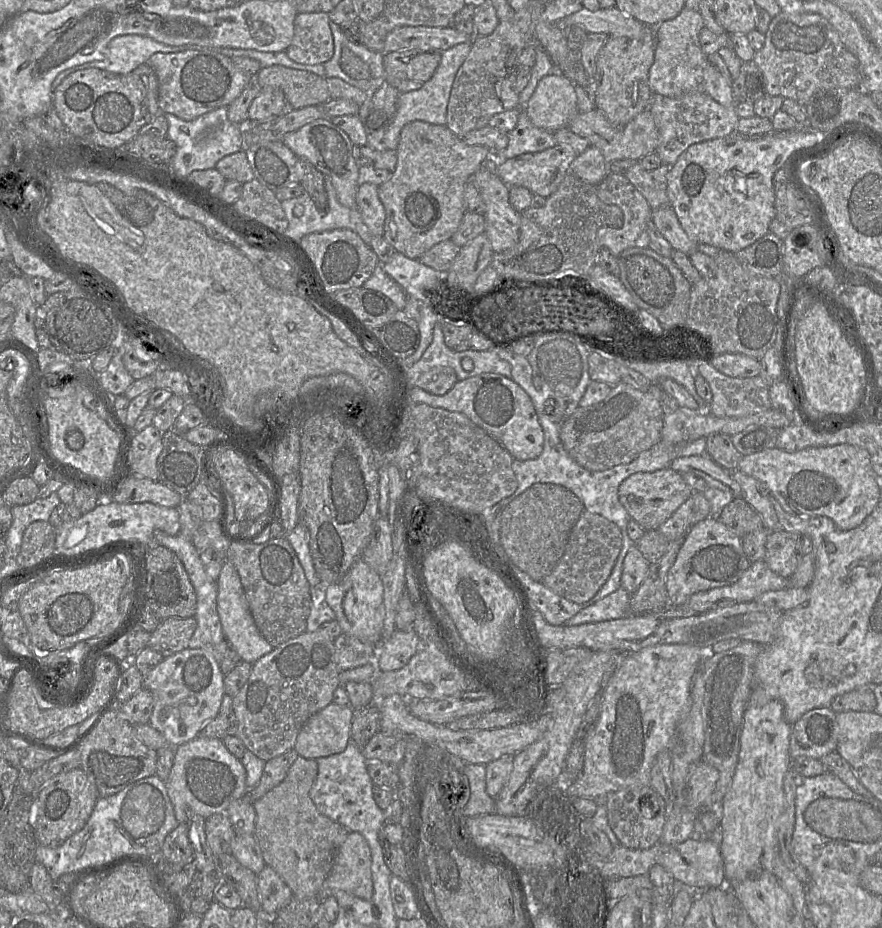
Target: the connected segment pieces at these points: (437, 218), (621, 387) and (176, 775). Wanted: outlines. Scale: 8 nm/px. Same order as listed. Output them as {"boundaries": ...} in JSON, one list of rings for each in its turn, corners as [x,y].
{"boundaries":[[[[419,120],[407,123],[400,132],[396,168],[392,176],[378,187],[378,196],[386,213],[383,234],[386,241],[406,257],[418,259],[434,245],[449,240],[467,212],[464,199],[466,184],[483,166],[489,152],[490,149],[485,146],[466,144],[447,125]]],[[[620,382],[600,403],[579,407],[563,424],[560,439],[564,449],[581,467],[604,471],[628,464],[661,441],[663,427],[662,389],[651,383],[647,391]]],[[[197,736],[193,740],[175,747],[173,767],[165,784],[178,823],[189,824],[194,816],[208,819],[214,814],[226,812],[234,800],[242,798],[247,791],[246,769],[241,760],[229,752],[223,740]]]]}

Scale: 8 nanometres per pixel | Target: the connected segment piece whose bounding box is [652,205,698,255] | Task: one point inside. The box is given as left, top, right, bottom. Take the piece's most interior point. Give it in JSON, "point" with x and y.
{"point":[665,219]}

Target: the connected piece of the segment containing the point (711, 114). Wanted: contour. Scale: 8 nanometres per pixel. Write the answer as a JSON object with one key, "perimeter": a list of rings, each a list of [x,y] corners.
{"perimeter":[[[691,91],[680,98],[652,94],[648,109],[659,133],[659,145],[655,152],[663,164],[670,166],[689,146],[735,133],[740,119],[734,107],[724,107],[703,91]]]}

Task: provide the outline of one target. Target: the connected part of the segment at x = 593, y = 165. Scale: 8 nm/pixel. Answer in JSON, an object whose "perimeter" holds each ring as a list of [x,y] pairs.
{"perimeter":[[[590,145],[572,161],[569,173],[589,184],[598,185],[608,174],[608,165],[601,151]]]}

